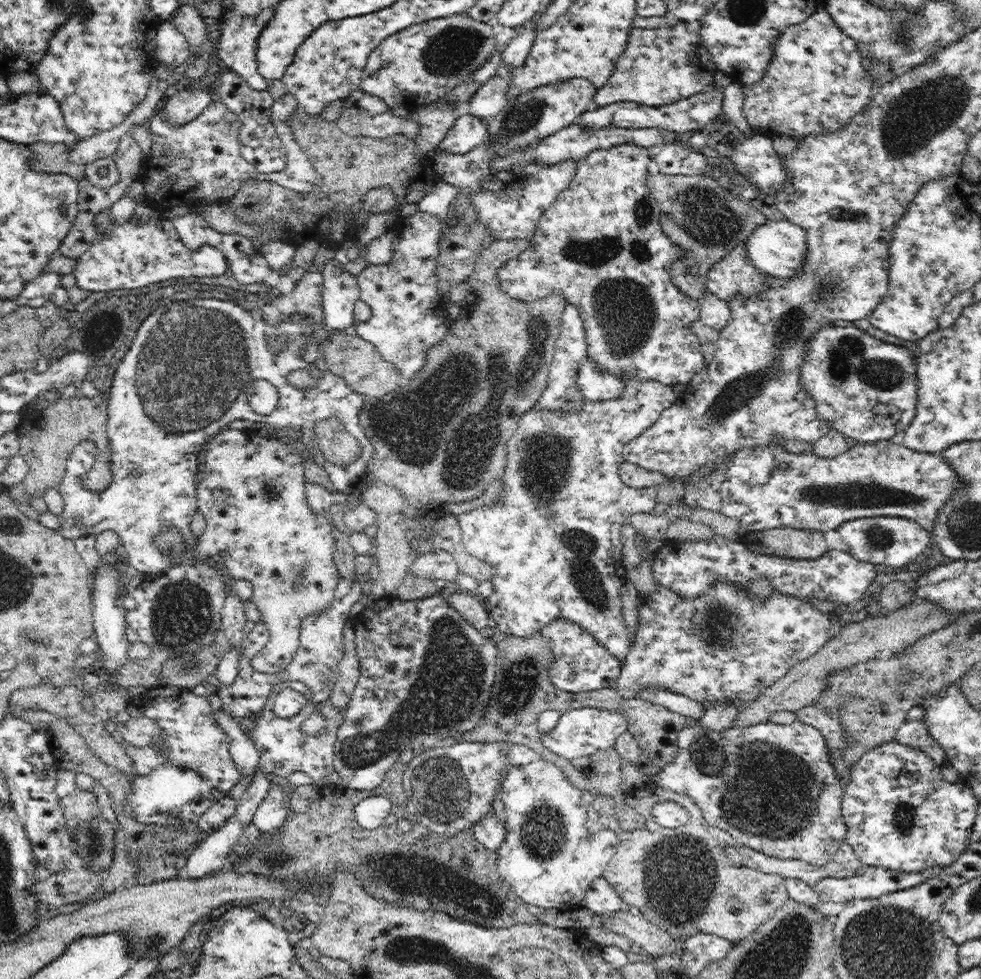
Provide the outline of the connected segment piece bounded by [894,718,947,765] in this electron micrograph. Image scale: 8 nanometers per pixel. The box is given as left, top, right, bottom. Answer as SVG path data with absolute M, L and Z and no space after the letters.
M924 718L905 721L897 730L894 740L900 742L900 744L922 749L932 759L932 762L937 765L947 764L946 753L944 749L940 748L940 744L934 741L930 733L928 733Z

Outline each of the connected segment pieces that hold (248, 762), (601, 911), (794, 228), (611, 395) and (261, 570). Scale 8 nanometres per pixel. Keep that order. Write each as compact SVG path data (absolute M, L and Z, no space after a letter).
M216 710L215 717L224 732L230 737L229 753L234 759L236 767L240 769L242 778L253 774L259 763L259 752L256 750L253 740L245 735L240 728L240 723L230 718L226 711Z
M601 877L592 882L583 903L584 907L592 910L595 916L598 914L602 920L606 920L604 916L612 916L616 910L620 910L622 900L605 878Z
M766 219L766 222L747 238L745 245L749 261L758 270L778 279L789 279L795 275L804 264L803 260L808 250L805 230L788 219Z
M592 359L578 370L578 389L586 401L608 401L620 399L624 380L609 372L603 372Z
M256 427L249 430L229 428L216 434L211 441L207 442L205 449L205 468L204 471L199 474L196 488L198 498L197 509L204 515L206 528L203 534L198 538L197 545L190 547L190 552L192 549L195 549L195 553L192 554L202 561L210 560L212 556L216 562L220 564L220 567L224 568L228 581L242 579L249 580L252 583L253 597L251 601L254 602L254 605L260 610L260 624L264 624L269 634L265 646L262 646L262 649L257 652L254 658L251 658L251 665L254 667L254 670L260 673L264 672L268 675L276 675L280 670L284 670L297 654L299 648L300 620L302 620L304 616L318 614L318 612L326 610L328 606L332 604L334 590L336 590L338 581L341 580L338 568L334 563L334 551L336 547L334 546L335 540L332 534L332 517L330 517L330 512L326 515L316 515L316 513L310 509L306 498L304 498L304 483L307 481L305 480L303 459L298 453L290 451L287 443L280 442L273 434L264 438L264 434L257 434Z

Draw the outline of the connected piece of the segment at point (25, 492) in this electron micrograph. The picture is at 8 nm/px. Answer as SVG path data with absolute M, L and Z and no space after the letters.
M100 392L94 398L73 397L67 400L58 398L54 404L39 413L24 417L18 427L21 436L20 454L30 467L25 478L7 488L8 495L15 503L27 503L28 498L43 497L47 488L59 486L66 470L66 460L72 449L83 441L92 441L96 445L97 456L90 471L83 475L83 487L90 491L102 491L108 488L112 480L110 471L110 442L107 438L107 401Z

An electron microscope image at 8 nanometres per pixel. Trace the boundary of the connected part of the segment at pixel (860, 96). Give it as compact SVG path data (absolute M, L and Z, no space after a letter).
M822 4L808 20L785 28L773 44L771 61L764 76L755 85L743 85L743 115L756 134L789 134L803 139L808 134L822 134L848 125L852 118L872 102L875 88L861 63L859 46L830 17Z

